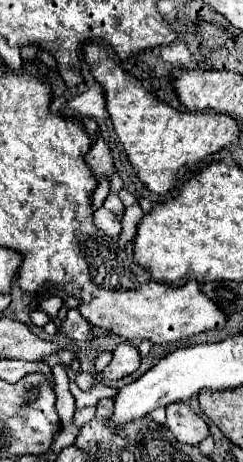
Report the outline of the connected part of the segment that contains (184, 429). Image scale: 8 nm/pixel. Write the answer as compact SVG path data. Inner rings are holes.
M172 403L170 407L166 407L166 413L168 413L166 425L180 443L198 445L202 439L206 439L208 425L196 411L190 409L190 405Z

